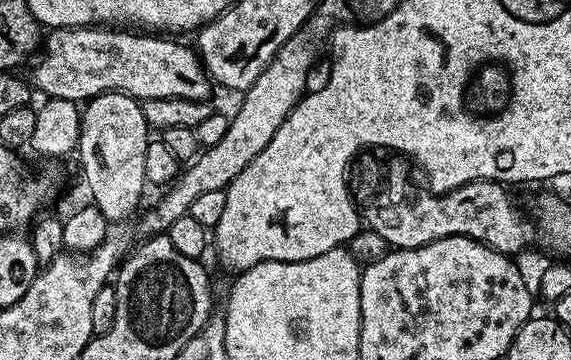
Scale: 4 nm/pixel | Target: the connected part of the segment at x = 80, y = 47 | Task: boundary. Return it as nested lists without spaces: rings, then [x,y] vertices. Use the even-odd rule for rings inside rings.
[[[108,25],[57,27],[43,36],[42,50],[31,60],[30,83],[39,94],[41,91],[41,96],[74,101],[77,105],[107,91],[117,91],[141,101],[154,97],[182,97],[186,101],[211,100],[214,80],[200,56],[189,44],[187,47],[172,39],[175,38],[165,37],[160,33],[137,33],[132,29],[113,29]]]

